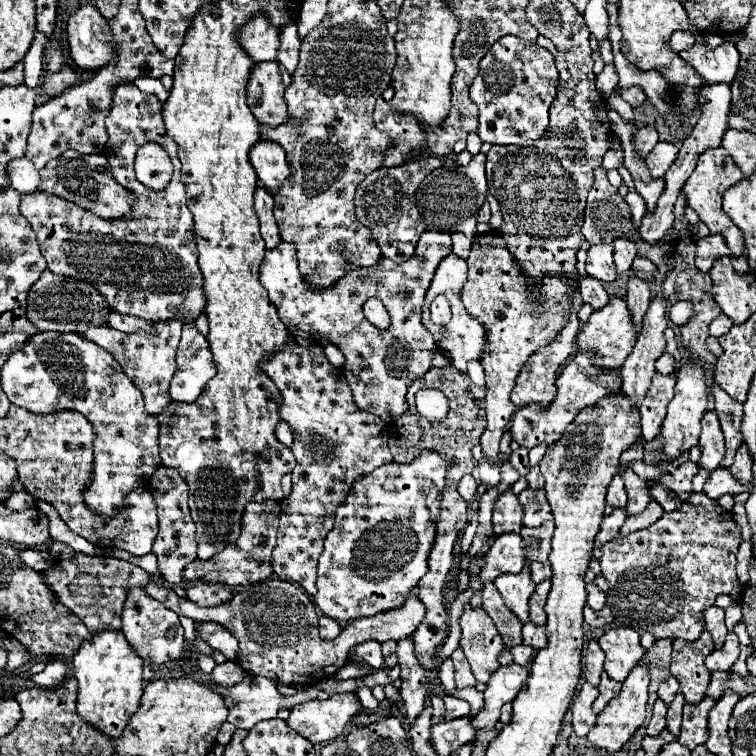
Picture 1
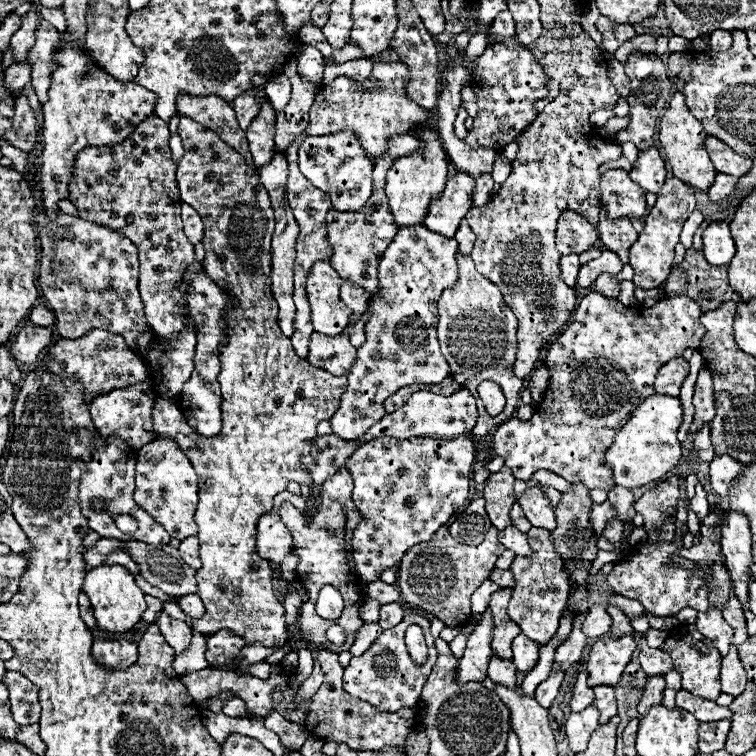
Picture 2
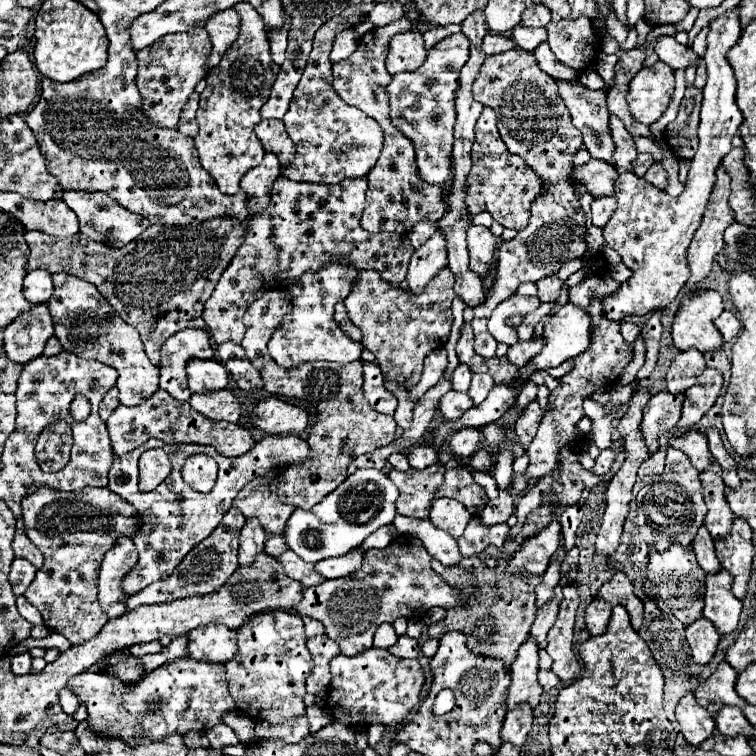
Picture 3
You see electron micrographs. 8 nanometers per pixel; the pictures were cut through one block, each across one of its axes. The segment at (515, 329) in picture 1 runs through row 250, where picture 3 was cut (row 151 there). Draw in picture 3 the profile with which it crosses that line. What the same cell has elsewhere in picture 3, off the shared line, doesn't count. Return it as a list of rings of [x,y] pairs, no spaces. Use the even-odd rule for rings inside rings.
[[[484,108],[476,122],[476,140],[472,146],[472,170],[466,184],[466,212],[468,220],[478,212],[490,212],[496,222],[516,232],[524,230],[530,220],[530,204],[544,192],[544,180],[516,154],[510,154],[500,140],[496,128],[496,114],[492,108]]]

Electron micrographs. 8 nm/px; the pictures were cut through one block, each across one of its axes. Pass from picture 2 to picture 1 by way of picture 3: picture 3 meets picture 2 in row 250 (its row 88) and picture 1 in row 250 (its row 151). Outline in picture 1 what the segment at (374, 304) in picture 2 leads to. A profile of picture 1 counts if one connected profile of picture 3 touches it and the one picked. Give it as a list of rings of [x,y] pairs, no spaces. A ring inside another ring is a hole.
[[[424,232],[410,260],[398,264],[382,258],[374,266],[346,272],[336,284],[320,290],[312,288],[300,274],[296,254],[290,250],[292,246],[290,242],[280,242],[276,248],[266,250],[260,264],[260,282],[268,290],[268,298],[276,306],[280,320],[294,336],[306,340],[328,338],[336,344],[346,356],[344,376],[354,392],[356,406],[366,412],[376,412],[384,422],[398,420],[408,408],[406,392],[412,380],[424,376],[432,368],[432,358],[436,354],[436,342],[424,328],[420,312],[432,272],[436,272],[440,260],[452,252],[450,236],[442,232]],[[368,298],[382,300],[390,312],[390,326],[386,330],[372,326],[364,318],[362,304]]]

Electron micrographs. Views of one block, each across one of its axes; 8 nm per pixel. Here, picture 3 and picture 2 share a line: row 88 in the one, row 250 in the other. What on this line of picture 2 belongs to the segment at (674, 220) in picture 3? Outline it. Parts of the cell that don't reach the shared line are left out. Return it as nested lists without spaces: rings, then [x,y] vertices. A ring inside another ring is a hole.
[[[712,222],[706,230],[704,230],[704,256],[708,260],[708,264],[712,266],[722,266],[728,264],[736,252],[734,248],[734,240],[730,236],[730,228],[728,222]]]

